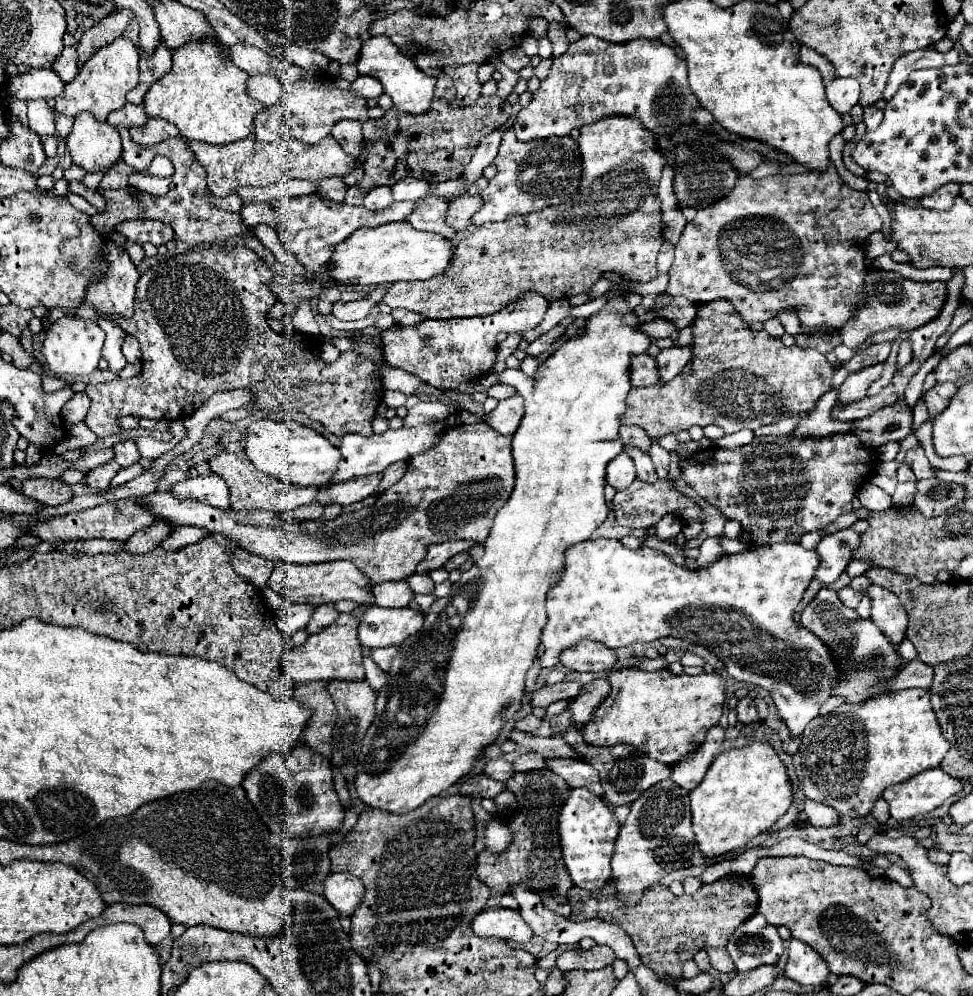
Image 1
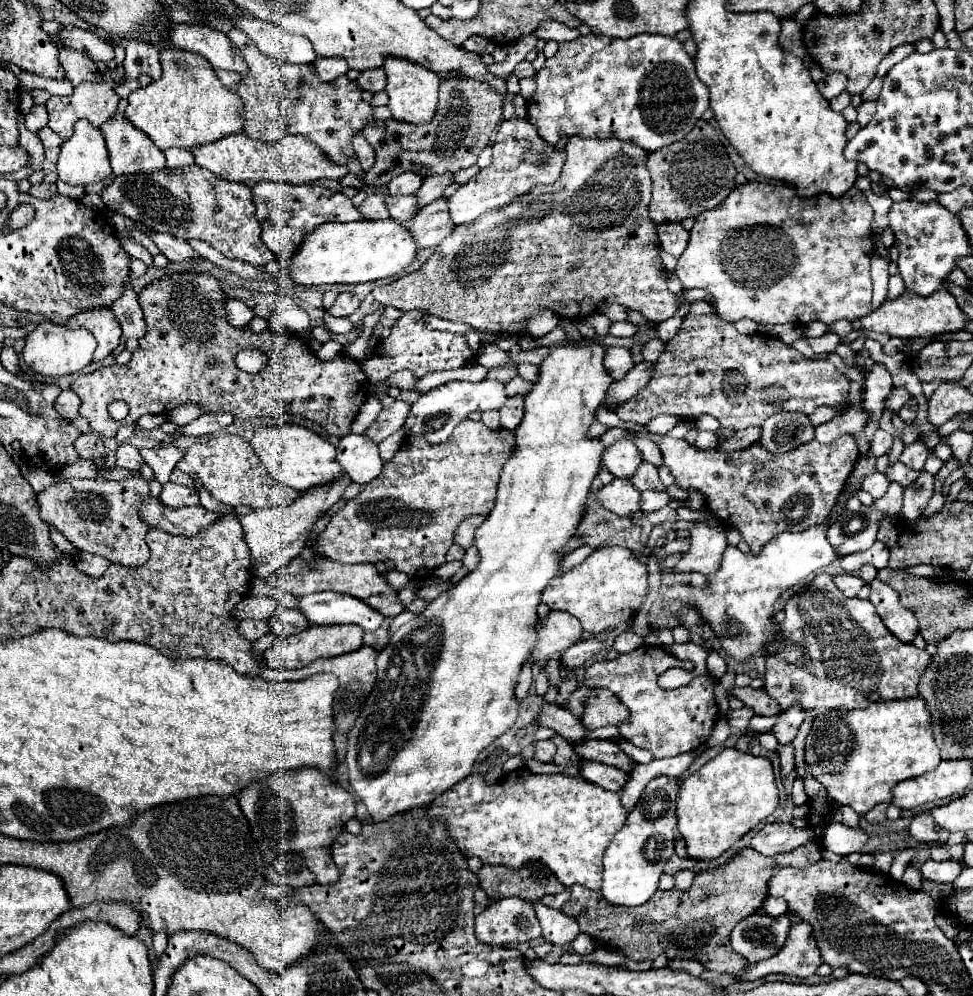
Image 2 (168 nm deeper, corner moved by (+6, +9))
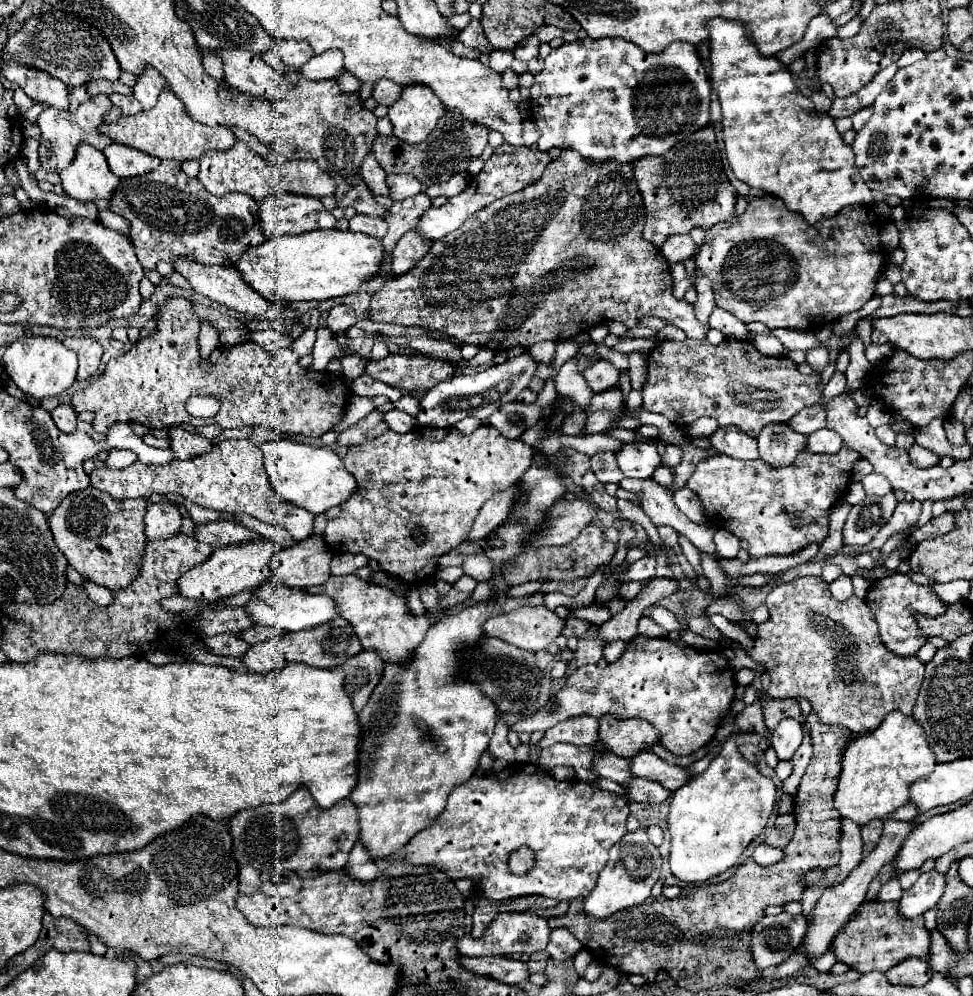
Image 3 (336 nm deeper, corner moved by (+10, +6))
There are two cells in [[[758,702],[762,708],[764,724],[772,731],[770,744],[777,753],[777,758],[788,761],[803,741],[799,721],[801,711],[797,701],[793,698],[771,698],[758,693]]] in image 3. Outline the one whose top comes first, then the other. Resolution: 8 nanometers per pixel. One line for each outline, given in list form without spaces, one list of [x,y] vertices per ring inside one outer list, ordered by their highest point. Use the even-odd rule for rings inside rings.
[[[758,693],[758,702],[762,708],[764,724],[770,731],[773,731],[777,723],[785,718],[801,720],[799,704],[793,698],[778,699]]]
[[[785,718],[777,723],[772,731],[770,744],[777,753],[777,758],[788,761],[792,758],[794,752],[799,748],[803,741],[804,732],[802,732],[799,721],[795,718]]]

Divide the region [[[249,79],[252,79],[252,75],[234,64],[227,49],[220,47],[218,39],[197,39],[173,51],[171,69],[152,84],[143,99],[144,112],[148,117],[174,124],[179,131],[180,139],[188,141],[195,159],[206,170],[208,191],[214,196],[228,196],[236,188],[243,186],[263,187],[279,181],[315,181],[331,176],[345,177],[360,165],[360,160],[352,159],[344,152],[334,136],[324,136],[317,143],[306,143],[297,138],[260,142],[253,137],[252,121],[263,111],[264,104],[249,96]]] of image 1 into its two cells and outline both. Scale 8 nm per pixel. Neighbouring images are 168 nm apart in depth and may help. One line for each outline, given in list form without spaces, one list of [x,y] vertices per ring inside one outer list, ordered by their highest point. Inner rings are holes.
[[[197,39],[173,51],[171,69],[155,81],[144,96],[144,112],[148,117],[174,124],[179,131],[180,139],[185,141],[198,140],[199,143],[214,145],[238,142],[253,136],[252,121],[264,107],[259,100],[249,96],[247,91],[249,79],[252,79],[252,75],[234,64],[227,49],[220,47],[218,39]]]
[[[330,135],[324,136],[317,143],[306,143],[297,138],[260,142],[250,136],[225,145],[199,143],[198,140],[193,140],[188,141],[188,146],[199,165],[206,170],[208,191],[216,197],[228,196],[236,188],[243,186],[263,187],[279,181],[315,181],[331,176],[345,177],[360,165],[360,160],[352,159],[344,152],[336,138]]]

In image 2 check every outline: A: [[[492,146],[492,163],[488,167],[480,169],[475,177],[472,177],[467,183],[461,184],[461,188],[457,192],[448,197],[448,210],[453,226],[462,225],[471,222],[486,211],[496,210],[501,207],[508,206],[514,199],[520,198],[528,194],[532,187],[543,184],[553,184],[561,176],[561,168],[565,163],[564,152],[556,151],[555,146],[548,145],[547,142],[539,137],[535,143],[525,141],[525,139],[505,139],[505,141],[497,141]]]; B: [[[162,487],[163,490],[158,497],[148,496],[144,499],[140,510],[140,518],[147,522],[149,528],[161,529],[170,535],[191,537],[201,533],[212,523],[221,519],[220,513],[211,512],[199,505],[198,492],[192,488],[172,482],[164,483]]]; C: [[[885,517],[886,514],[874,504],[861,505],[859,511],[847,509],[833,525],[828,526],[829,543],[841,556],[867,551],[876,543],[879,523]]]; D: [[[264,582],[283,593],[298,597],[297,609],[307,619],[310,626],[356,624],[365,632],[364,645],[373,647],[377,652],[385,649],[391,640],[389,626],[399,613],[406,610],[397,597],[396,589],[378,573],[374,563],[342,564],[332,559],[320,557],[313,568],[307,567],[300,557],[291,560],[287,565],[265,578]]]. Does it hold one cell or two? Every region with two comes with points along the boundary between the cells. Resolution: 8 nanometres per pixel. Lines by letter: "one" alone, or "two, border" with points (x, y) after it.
A: one
B: two, border (158, 497), (157, 499), (160, 502), (170, 508), (193, 504), (198, 505)
C: one
D: two, border (298, 597), (312, 592), (331, 589), (360, 598), (384, 617), (378, 627), (365, 632)

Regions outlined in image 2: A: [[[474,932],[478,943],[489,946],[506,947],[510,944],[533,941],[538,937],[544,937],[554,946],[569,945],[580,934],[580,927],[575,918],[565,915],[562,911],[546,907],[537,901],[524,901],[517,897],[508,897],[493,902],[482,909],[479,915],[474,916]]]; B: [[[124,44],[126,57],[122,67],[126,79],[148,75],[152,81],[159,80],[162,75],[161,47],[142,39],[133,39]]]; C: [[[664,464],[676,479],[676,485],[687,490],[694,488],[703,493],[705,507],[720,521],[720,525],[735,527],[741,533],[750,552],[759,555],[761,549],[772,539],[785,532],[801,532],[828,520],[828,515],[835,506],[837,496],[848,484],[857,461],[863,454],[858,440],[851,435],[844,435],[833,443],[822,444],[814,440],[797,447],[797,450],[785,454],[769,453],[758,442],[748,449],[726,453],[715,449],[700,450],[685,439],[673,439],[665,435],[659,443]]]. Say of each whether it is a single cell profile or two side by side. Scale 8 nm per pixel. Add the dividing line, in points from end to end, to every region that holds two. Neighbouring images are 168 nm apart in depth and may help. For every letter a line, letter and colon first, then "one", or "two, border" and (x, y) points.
A: two, border (532, 902), (537, 918), (542, 934)
B: one
C: one

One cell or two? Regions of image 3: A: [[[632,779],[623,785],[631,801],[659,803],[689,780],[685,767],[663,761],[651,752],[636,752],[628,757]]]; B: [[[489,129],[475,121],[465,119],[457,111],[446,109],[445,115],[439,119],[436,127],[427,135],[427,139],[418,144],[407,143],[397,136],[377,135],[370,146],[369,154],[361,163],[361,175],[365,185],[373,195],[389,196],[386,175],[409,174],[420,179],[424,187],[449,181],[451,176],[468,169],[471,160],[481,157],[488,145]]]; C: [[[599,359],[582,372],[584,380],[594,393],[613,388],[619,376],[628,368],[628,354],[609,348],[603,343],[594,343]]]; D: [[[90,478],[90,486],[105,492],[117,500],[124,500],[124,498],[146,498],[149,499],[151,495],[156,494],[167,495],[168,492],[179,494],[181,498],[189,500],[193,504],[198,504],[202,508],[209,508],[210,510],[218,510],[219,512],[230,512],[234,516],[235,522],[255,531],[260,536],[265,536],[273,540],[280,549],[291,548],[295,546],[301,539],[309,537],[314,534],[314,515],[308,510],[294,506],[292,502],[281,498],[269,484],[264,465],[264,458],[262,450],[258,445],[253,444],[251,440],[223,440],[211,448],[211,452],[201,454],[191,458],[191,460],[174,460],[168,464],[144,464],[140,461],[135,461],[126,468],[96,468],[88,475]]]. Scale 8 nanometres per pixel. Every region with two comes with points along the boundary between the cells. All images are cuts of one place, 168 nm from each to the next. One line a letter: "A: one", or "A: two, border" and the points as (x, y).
A: two, border (633, 778), (635, 776), (656, 781), (671, 793)
B: two, border (369, 151), (377, 162), (386, 174)
C: two, border (599, 359), (602, 357), (609, 361), (620, 374)
D: two, border (234, 515), (236, 513), (245, 513), (261, 521), (284, 527), (297, 541)

